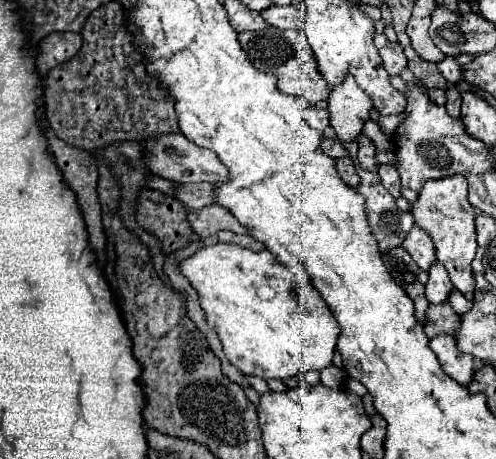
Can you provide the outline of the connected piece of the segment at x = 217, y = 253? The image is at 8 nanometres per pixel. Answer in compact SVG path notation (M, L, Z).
M207 244L199 248L193 256L181 260L181 274L191 282L191 286L199 294L199 304L205 312L207 324L219 334L223 344L223 352L227 360L247 376L259 378L279 378L285 380L289 376L297 376L309 370L323 370L331 364L333 350L339 336L339 326L331 316L325 302L311 288L311 294L297 300L291 290L297 284L297 276L277 264L275 256L269 250L253 252L249 248L241 248L237 244Z

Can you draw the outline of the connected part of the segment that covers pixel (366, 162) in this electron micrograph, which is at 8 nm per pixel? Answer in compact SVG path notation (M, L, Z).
M361 134L361 136L357 138L357 144L359 144L359 154L357 154L359 164L361 164L365 170L377 172L377 164L375 164L375 160L373 160L373 156L375 156L375 146L373 146L373 142L371 142L367 136Z

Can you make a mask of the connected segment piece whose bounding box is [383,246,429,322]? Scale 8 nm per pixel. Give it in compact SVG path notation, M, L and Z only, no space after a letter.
M401 246L391 248L389 252L383 252L383 262L391 274L391 278L405 290L405 294L415 304L415 318L425 322L425 310L427 310L427 298L423 294L427 272L417 268L417 264L411 260L409 252L405 252Z

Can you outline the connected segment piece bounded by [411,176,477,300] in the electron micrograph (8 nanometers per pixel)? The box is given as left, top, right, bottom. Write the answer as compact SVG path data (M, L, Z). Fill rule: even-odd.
M449 176L441 180L427 180L419 192L417 202L411 204L411 216L415 220L415 226L423 228L433 244L435 244L435 256L437 262L445 266L449 272L449 278L453 286L467 298L473 298L475 280L471 270L471 260L475 258L477 242L475 242L475 214L473 206L467 200L467 180L465 176Z

